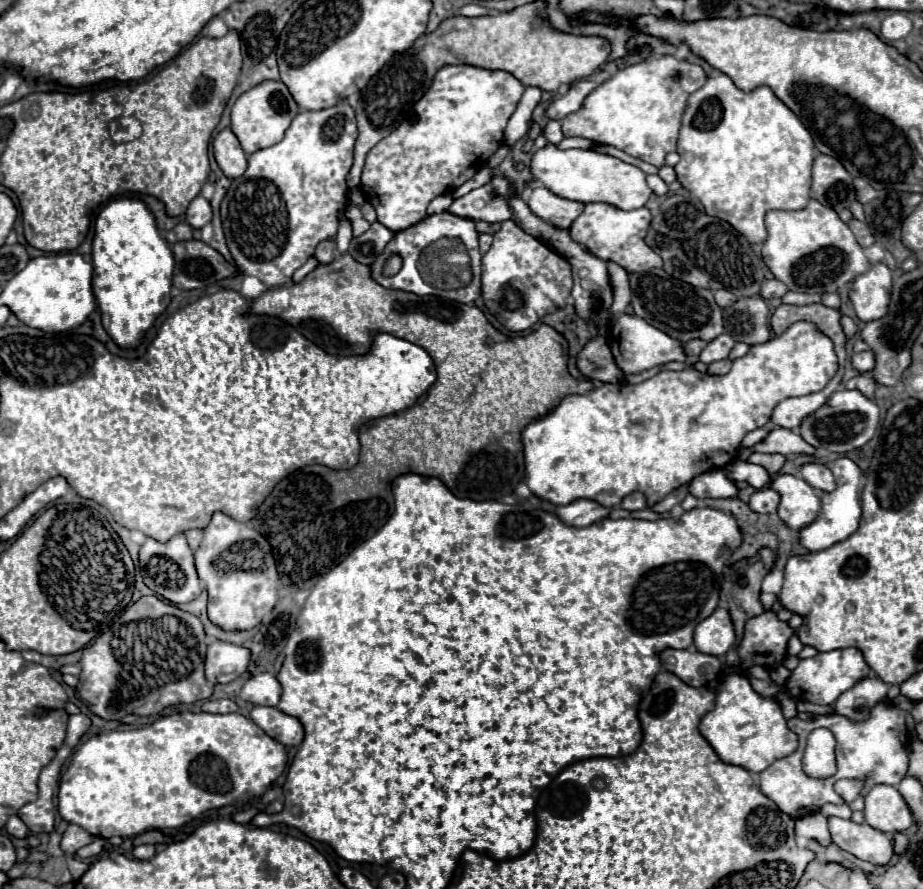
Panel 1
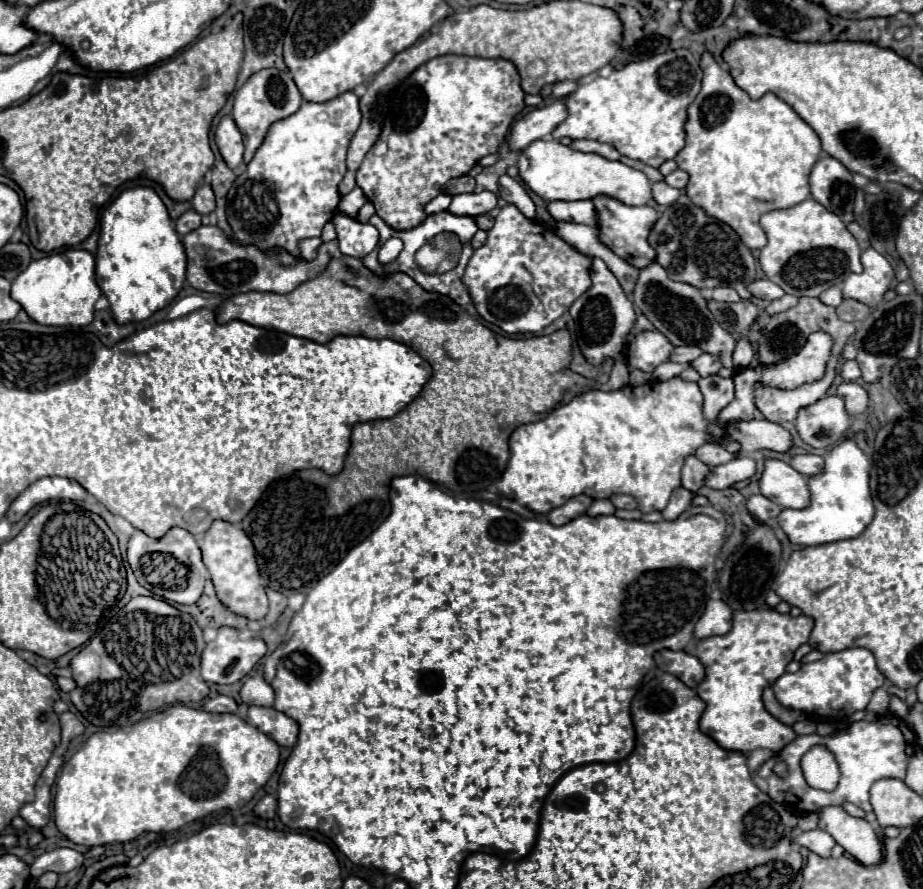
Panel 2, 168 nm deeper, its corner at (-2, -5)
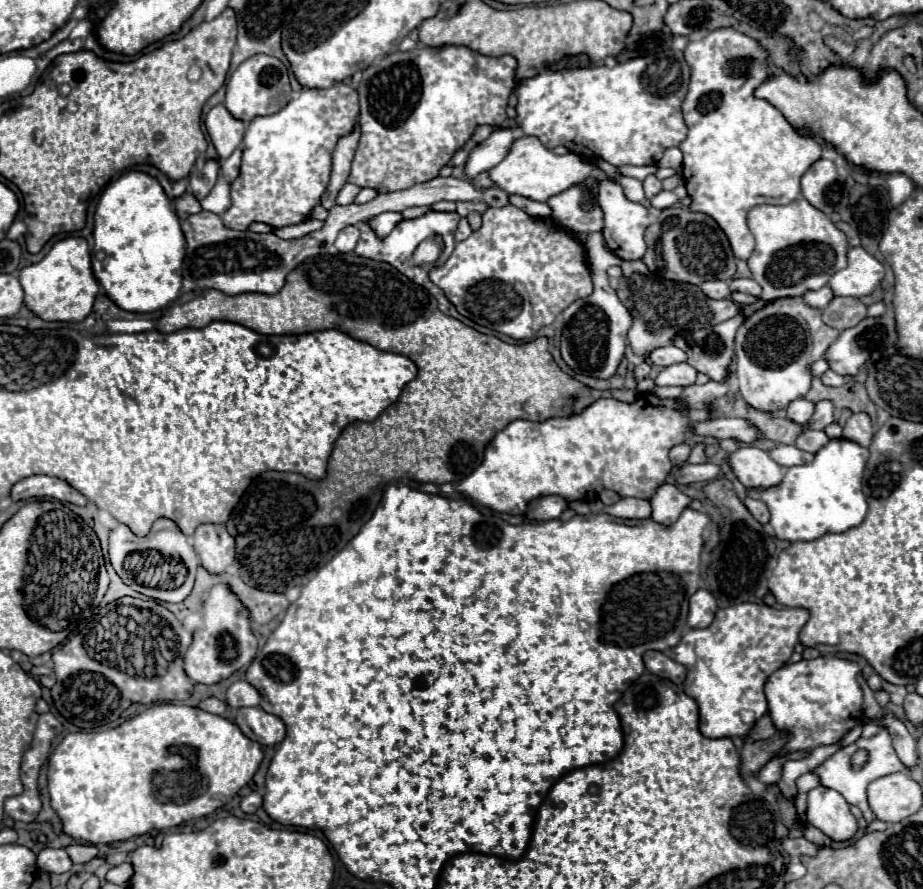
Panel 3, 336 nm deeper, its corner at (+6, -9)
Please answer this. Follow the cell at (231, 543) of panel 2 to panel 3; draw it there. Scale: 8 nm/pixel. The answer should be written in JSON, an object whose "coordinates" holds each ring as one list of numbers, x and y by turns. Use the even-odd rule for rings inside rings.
{"coordinates":[[199,525,193,541,201,565,211,573,225,573,235,559,235,543,225,525]]}

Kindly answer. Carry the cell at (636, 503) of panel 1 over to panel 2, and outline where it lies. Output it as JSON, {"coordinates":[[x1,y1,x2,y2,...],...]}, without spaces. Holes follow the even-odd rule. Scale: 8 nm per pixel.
{"coordinates":[[615,495,611,497,611,503,617,509,637,509,637,501,631,495]]}

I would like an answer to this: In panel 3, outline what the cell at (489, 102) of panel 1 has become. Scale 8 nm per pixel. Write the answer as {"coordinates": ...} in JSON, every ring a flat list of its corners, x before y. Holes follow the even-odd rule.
{"coordinates":[[417,45,411,51,393,51,375,59,361,77,359,93,359,143,351,165,349,181,359,187,371,187,377,193,391,193,425,183,439,175,453,153,463,147,479,125,503,125,507,121,507,99,515,89,517,61,511,55,487,57,469,47]]}

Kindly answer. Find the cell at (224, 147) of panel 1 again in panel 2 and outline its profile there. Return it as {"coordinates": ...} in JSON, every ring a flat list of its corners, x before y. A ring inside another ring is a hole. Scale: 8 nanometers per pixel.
{"coordinates":[[231,115,221,119,221,123,215,131,215,143,219,147,219,153,225,159,227,167,237,169,239,165,243,165,243,141,241,141,241,133]]}

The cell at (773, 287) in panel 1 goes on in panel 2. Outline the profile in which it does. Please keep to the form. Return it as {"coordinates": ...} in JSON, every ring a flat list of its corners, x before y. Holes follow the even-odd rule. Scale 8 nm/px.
{"coordinates":[[757,279,757,281,753,281,753,283,749,285,749,291,751,291,751,295,753,295,753,297,769,299,769,301,779,299,779,297,783,297,783,295,785,295,785,291,783,291,777,283,767,281,767,279]]}

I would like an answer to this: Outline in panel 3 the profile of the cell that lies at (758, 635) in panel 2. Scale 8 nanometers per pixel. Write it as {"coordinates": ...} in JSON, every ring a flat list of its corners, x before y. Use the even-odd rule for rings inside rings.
{"coordinates":[[739,603,719,609,709,627,689,629,679,645,667,651,687,669,683,691,699,705,699,731,705,737,745,737,753,723,765,715,763,685,773,671,789,661,807,619,809,611,801,607,773,609,765,603]]}

